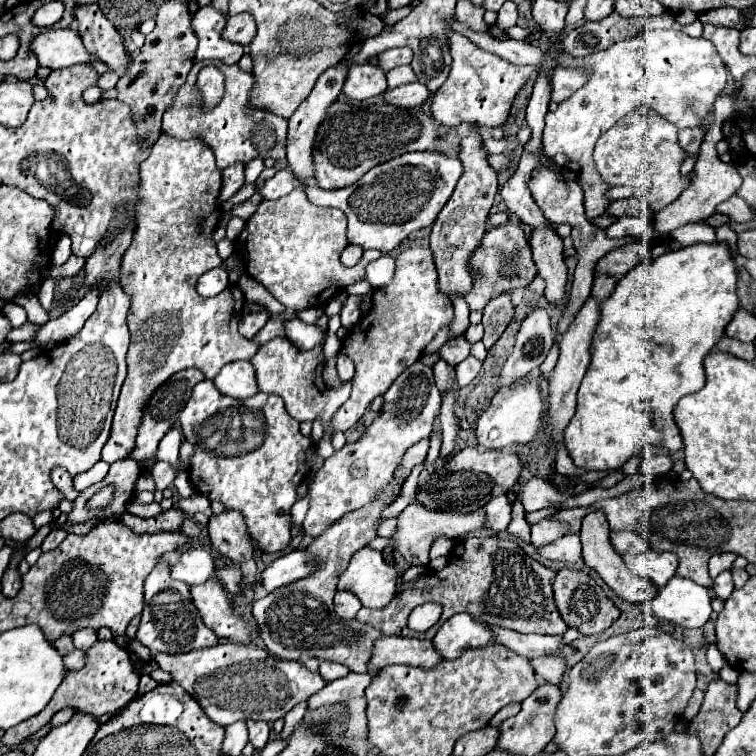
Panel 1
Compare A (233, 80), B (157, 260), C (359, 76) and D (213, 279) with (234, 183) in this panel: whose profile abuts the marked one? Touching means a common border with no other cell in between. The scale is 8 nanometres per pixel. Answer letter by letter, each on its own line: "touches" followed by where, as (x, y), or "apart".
A: touches (234, 163)
B: touches (219, 191)
C: apart
D: apart

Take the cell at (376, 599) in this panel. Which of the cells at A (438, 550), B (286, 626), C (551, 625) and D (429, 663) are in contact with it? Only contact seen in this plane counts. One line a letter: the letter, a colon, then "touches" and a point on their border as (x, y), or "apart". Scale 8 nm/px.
A: apart
B: touches (348, 564)
C: touches (385, 605)
D: apart

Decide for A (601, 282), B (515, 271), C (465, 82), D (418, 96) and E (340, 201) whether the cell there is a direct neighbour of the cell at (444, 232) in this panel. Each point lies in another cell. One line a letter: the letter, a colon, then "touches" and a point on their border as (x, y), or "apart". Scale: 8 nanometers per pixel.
A: apart
B: touches (471, 267)
C: touches (478, 125)
D: apart
E: touches (452, 192)

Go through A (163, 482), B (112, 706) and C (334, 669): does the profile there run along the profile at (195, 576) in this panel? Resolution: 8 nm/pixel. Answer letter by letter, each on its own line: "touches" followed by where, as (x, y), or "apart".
A: apart
B: apart
C: apart

